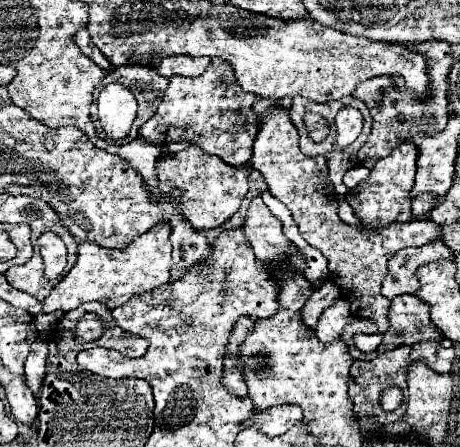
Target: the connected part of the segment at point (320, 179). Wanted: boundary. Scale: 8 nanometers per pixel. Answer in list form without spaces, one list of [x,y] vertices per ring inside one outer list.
[[[258,99],[252,105],[252,111],[258,117],[258,133],[254,139],[254,155],[252,155],[252,165],[254,169],[258,169],[262,173],[262,177],[268,183],[268,191],[280,199],[290,211],[292,217],[300,229],[300,235],[308,241],[308,245],[316,247],[326,259],[328,259],[328,271],[330,271],[330,279],[342,289],[344,299],[350,301],[350,313],[352,317],[364,317],[370,319],[378,325],[380,331],[386,331],[390,327],[386,313],[388,313],[388,305],[390,301],[386,297],[382,297],[380,289],[382,289],[382,281],[388,275],[388,261],[394,257],[394,253],[398,253],[404,247],[420,247],[432,241],[442,239],[442,227],[438,223],[434,223],[432,219],[422,219],[422,221],[408,221],[408,223],[390,223],[388,227],[382,229],[362,229],[362,227],[352,227],[346,225],[338,219],[338,195],[334,191],[334,185],[328,179],[328,165],[326,165],[326,157],[324,155],[316,155],[316,157],[308,157],[302,153],[300,149],[300,133],[296,129],[296,125],[290,119],[290,109],[284,105],[284,99]]]

